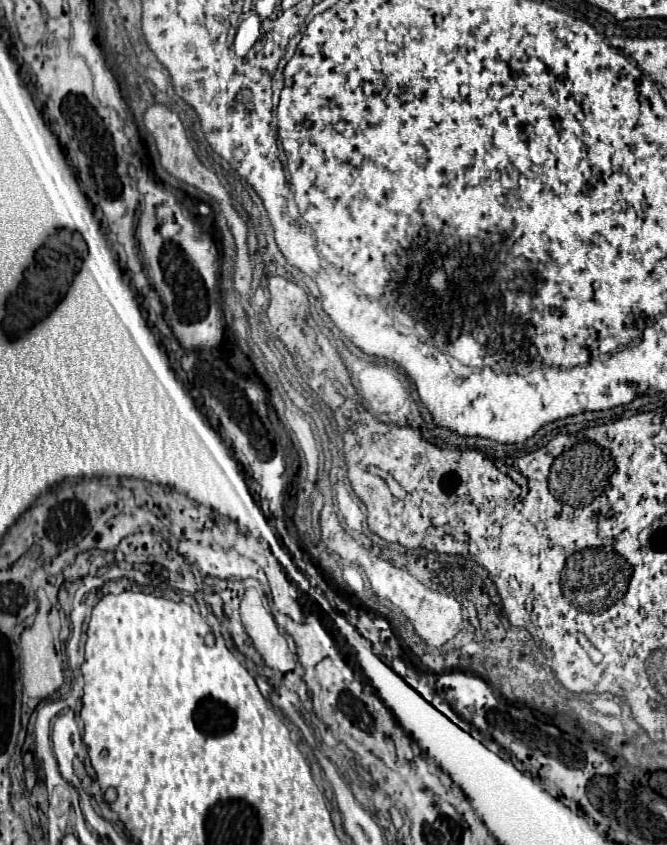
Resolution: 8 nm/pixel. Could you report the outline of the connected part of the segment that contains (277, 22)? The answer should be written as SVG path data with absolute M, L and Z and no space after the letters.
M296 6L283 10L279 16L276 16L277 13L274 12L270 19L263 24L265 32L270 32L275 49L277 47L283 49L283 56L290 39L300 32L301 23L298 25L295 11Z

